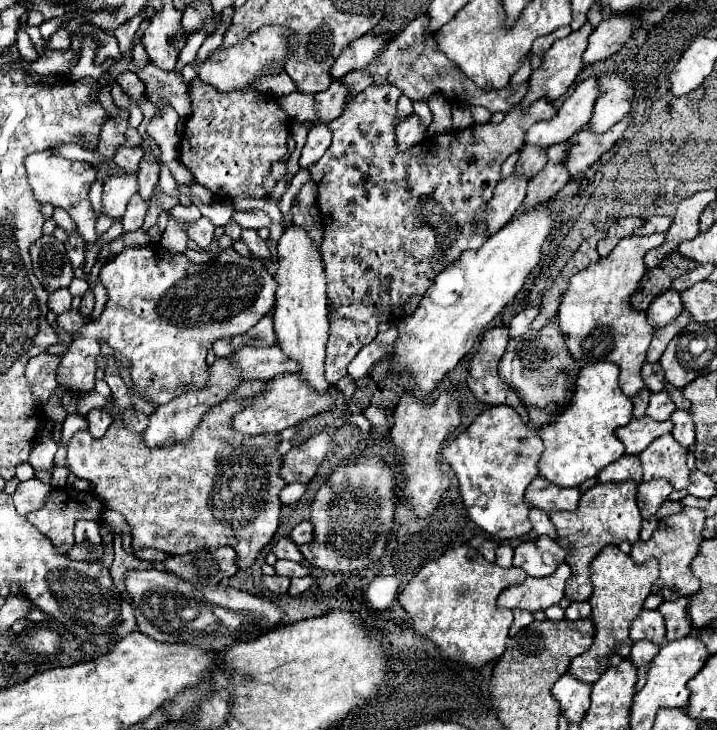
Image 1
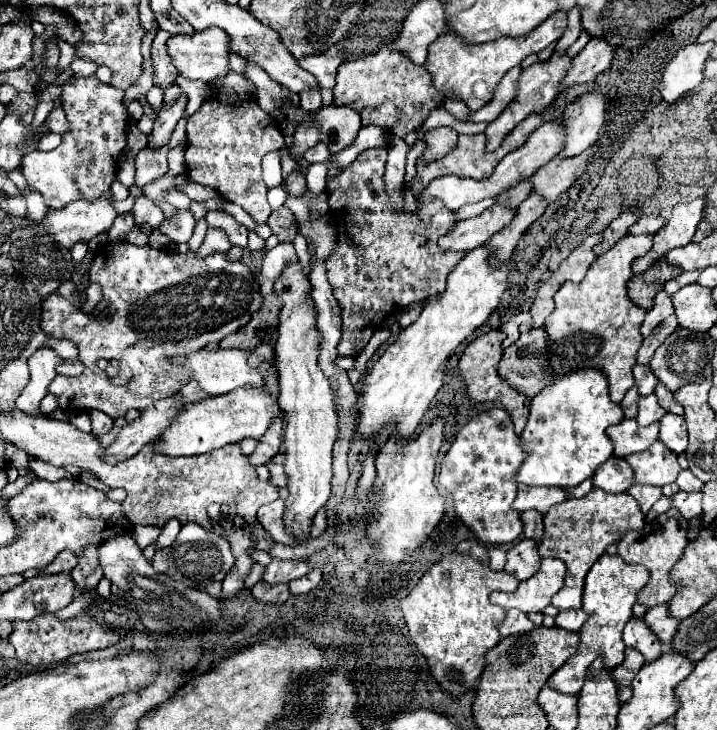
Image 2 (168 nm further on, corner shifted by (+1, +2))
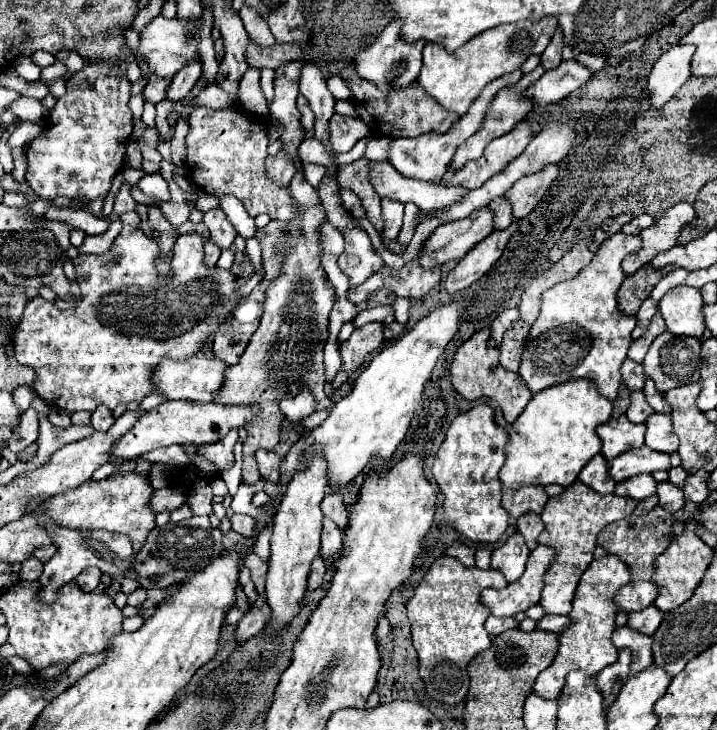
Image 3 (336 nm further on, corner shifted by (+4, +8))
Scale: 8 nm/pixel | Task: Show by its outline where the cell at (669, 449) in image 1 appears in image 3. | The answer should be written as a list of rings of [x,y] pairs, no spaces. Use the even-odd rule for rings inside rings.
[[[641,447],[641,449],[629,449],[627,453],[611,459],[607,463],[607,473],[619,483],[625,481],[633,475],[639,473],[653,473],[659,469],[669,469],[669,455],[667,453],[659,453],[653,451],[649,447]]]

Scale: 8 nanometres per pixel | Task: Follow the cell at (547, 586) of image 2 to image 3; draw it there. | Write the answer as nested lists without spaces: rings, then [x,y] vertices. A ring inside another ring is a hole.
[[[539,545],[535,551],[531,551],[525,573],[509,583],[505,589],[483,589],[481,603],[491,611],[495,617],[507,617],[517,615],[521,611],[527,611],[531,605],[539,603],[541,589],[543,589],[543,575],[549,569],[549,563],[553,559],[555,551],[551,547]]]

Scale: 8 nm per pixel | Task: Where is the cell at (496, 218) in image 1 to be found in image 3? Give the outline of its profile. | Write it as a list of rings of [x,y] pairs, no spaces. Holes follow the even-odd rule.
[[[485,209],[473,211],[469,217],[439,225],[423,245],[419,267],[429,269],[447,261],[463,259],[479,241],[493,231],[493,213]]]

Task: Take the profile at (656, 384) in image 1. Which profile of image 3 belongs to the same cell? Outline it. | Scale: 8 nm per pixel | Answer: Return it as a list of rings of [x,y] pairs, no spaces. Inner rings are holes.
[[[625,359],[621,365],[621,379],[623,383],[629,387],[629,391],[637,391],[643,389],[645,385],[645,373],[643,367],[631,359]]]

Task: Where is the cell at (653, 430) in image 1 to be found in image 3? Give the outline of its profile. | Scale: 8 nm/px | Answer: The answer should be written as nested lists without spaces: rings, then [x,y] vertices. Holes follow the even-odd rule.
[[[621,415],[619,419],[609,419],[605,425],[599,425],[597,435],[603,441],[601,455],[605,459],[613,459],[629,449],[643,445],[645,425],[631,423],[625,415]]]

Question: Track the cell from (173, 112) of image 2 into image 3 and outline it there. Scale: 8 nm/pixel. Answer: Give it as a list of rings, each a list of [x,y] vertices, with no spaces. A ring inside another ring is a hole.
[[[197,59],[197,63],[189,63],[189,67],[181,69],[175,77],[173,83],[169,87],[169,101],[181,101],[185,99],[185,95],[189,95],[189,91],[195,87],[197,79],[201,75],[201,59]]]

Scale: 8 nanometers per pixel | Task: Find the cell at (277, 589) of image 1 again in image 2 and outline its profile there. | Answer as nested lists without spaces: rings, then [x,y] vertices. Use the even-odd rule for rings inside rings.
[[[260,581],[260,583],[256,583],[256,585],[250,589],[250,593],[252,593],[258,601],[262,601],[262,603],[282,605],[282,603],[288,599],[290,589],[288,589],[288,585],[264,585],[264,581]]]

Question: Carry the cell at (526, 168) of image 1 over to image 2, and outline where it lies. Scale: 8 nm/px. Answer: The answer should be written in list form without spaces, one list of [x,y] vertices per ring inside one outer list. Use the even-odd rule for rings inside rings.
[[[522,179],[518,185],[514,185],[514,187],[510,187],[508,191],[504,191],[504,193],[498,197],[498,203],[506,203],[506,205],[510,205],[510,207],[516,209],[516,207],[530,195],[530,191],[532,191],[530,179]]]

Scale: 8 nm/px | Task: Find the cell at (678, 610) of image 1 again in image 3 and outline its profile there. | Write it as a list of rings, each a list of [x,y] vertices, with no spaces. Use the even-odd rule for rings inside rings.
[[[651,605],[651,607],[643,609],[643,611],[629,613],[627,627],[633,627],[635,631],[639,631],[643,635],[653,635],[657,631],[661,619],[663,619],[663,613],[655,605]]]

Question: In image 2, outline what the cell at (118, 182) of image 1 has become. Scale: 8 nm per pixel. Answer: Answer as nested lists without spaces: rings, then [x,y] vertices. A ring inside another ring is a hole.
[[[96,199],[96,201],[74,201],[64,209],[50,211],[42,221],[56,241],[60,241],[66,249],[72,249],[76,243],[88,243],[94,235],[102,233],[102,223],[112,227],[118,217],[112,199]]]

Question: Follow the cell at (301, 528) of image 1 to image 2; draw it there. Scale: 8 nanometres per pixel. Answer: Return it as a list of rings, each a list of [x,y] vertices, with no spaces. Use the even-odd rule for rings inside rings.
[[[320,509],[320,513],[314,517],[314,521],[310,525],[308,537],[320,537],[322,531],[324,531],[324,527],[326,527],[326,509]]]

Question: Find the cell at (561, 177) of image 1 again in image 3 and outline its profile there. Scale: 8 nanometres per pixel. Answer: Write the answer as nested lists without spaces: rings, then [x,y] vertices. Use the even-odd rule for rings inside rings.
[[[513,221],[513,225],[505,231],[491,233],[477,247],[473,247],[453,267],[453,271],[449,271],[445,281],[446,290],[449,293],[457,293],[457,291],[469,287],[471,283],[475,283],[477,279],[481,279],[491,269],[491,265],[501,257],[501,253],[503,253],[503,249],[505,249],[505,245],[515,229],[517,229],[517,221]]]

